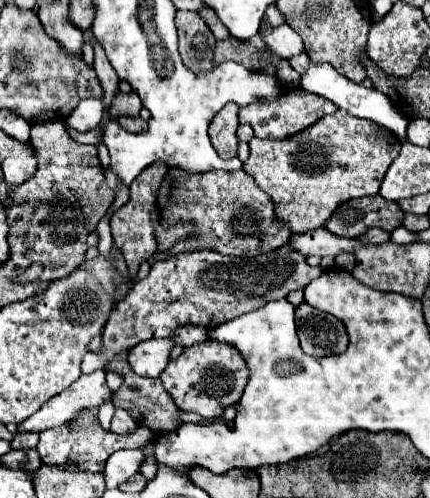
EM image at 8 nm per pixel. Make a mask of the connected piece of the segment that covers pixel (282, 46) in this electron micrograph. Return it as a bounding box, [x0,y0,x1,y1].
[260,25,304,59]

